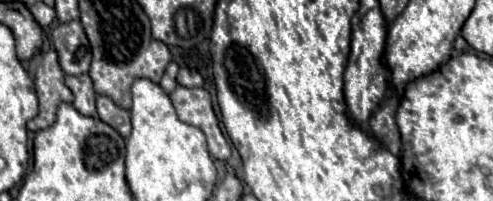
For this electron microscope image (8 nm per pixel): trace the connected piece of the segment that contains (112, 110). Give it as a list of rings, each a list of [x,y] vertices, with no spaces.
[[[98,96],[96,98],[96,108],[98,108],[98,116],[106,124],[110,124],[114,130],[118,130],[124,138],[130,136],[130,112],[126,108],[118,106],[108,96]]]

